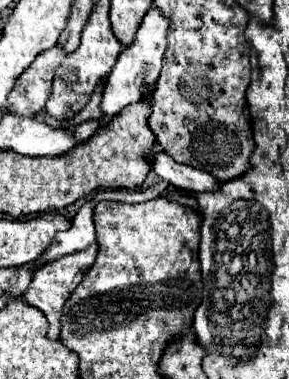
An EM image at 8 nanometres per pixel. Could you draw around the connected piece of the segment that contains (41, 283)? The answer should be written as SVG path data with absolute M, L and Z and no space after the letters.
M94 241L94 243L90 243L82 251L76 251L76 253L70 253L70 255L64 255L60 259L54 259L50 263L46 263L46 267L42 267L40 271L36 271L32 283L28 285L26 293L22 295L26 299L26 303L30 303L32 307L40 309L46 315L46 319L50 323L50 331L48 331L48 337L50 339L58 339L60 337L60 329L62 329L62 325L60 325L62 307L64 307L66 299L72 295L74 287L78 287L78 283L84 279L84 275L90 269L90 265L94 265L96 255L98 255L98 245Z

